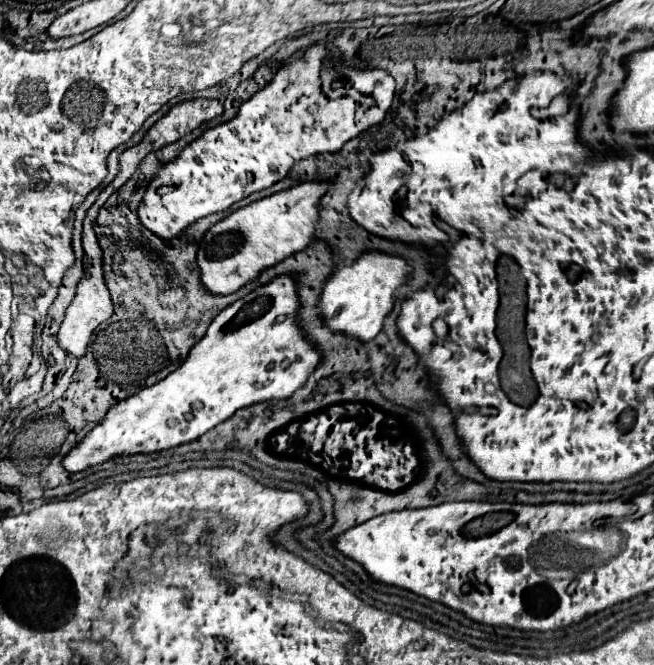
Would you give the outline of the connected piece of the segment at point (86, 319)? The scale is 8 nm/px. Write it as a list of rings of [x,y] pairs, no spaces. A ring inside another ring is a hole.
[[[84,224],[82,246],[84,246],[84,268],[86,271],[77,286],[76,296],[74,296],[72,304],[66,308],[66,318],[64,318],[62,328],[58,332],[60,346],[66,352],[72,352],[76,358],[86,354],[86,348],[94,336],[94,330],[114,314],[114,304],[112,304],[112,298],[110,298],[110,292],[106,286],[106,278],[104,278],[104,260],[102,260],[104,252],[98,244],[98,238],[94,234],[92,224]]]

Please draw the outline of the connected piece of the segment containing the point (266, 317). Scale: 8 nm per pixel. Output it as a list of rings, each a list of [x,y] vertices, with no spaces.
[[[290,274],[274,276],[224,308],[190,358],[162,382],[112,406],[106,418],[62,460],[64,468],[80,472],[116,454],[174,448],[200,438],[240,408],[292,396],[322,364],[320,350],[298,322],[300,308],[298,282]]]

